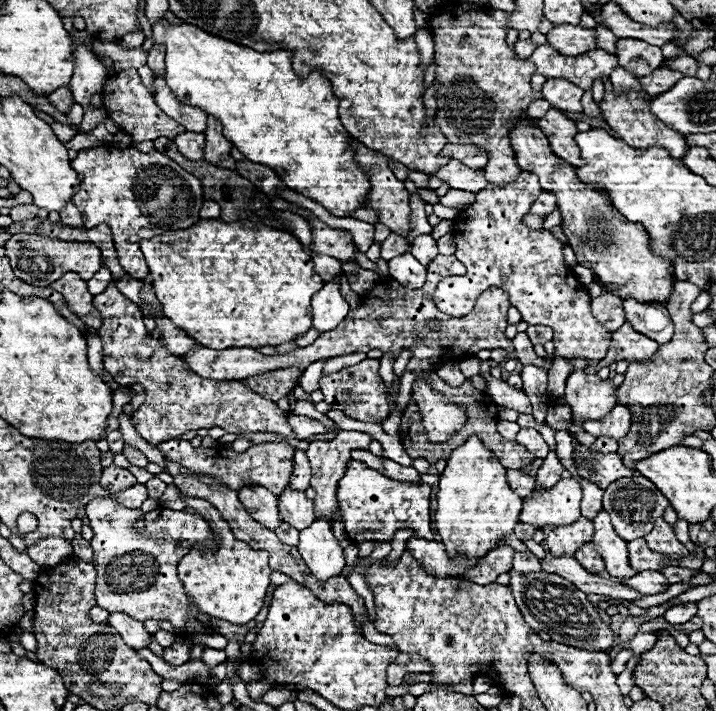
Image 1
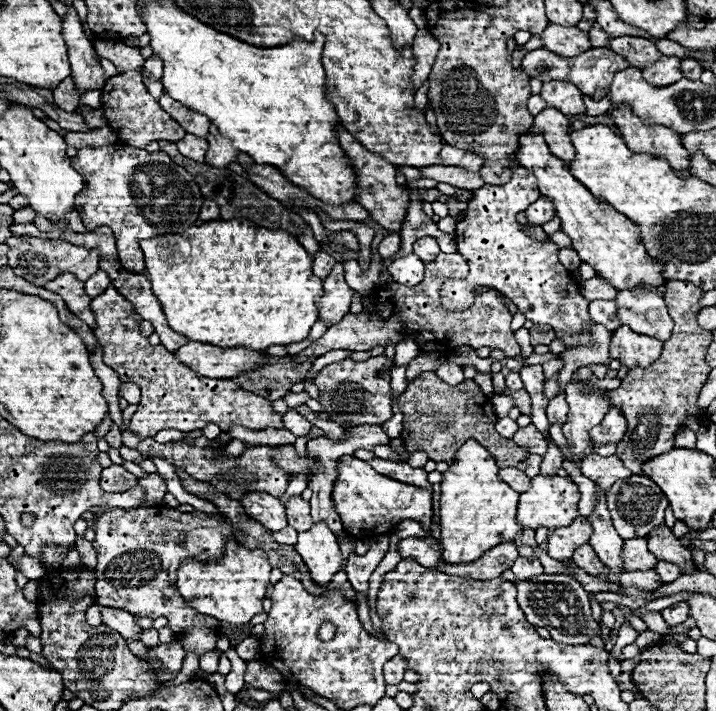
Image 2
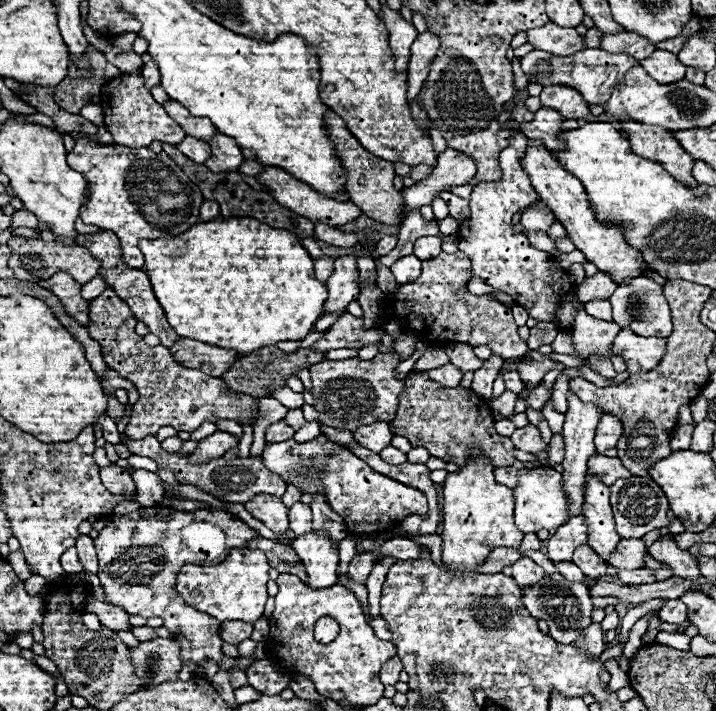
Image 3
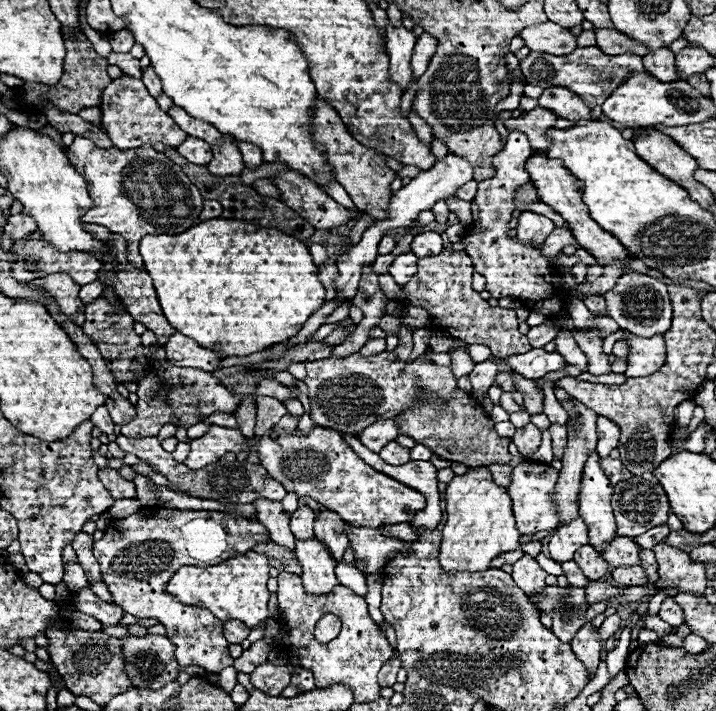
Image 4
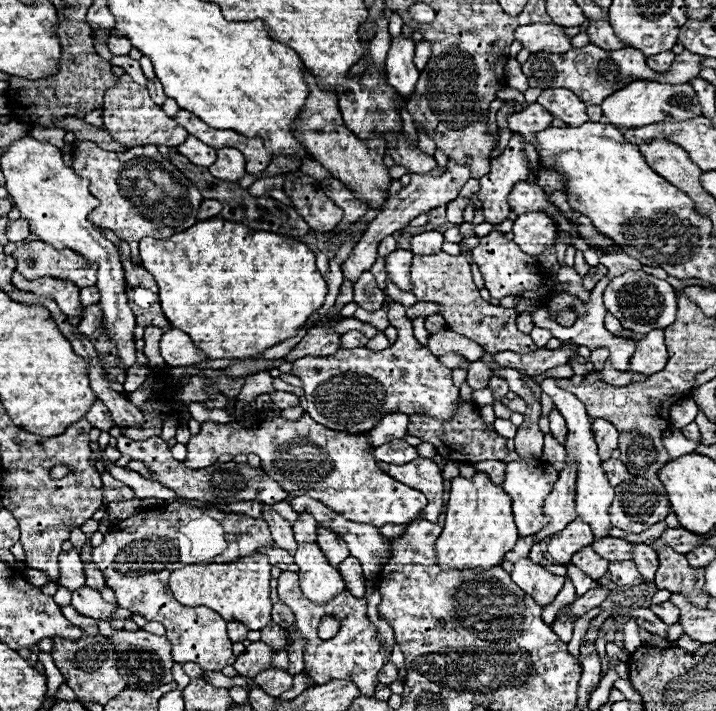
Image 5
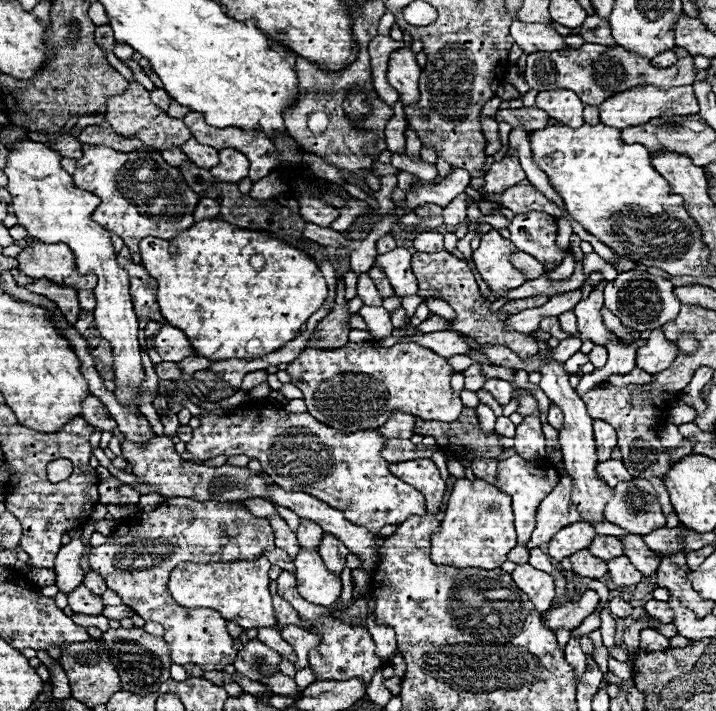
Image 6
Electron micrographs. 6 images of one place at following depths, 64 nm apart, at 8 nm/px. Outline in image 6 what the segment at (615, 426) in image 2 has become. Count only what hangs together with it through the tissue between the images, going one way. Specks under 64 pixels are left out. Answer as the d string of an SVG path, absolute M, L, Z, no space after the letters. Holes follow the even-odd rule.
M596 420L594 422L594 440L596 440L596 450L598 450L598 462L608 460L612 448L616 446L614 428L602 420Z

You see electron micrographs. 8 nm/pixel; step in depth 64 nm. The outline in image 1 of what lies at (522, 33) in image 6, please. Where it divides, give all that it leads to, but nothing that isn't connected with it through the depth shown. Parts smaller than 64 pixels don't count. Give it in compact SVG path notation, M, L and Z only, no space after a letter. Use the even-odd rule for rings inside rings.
M560 24L554 26L546 34L548 46L552 46L556 52L562 52L564 56L580 56L588 50L596 50L596 36L592 36L592 30L572 24Z

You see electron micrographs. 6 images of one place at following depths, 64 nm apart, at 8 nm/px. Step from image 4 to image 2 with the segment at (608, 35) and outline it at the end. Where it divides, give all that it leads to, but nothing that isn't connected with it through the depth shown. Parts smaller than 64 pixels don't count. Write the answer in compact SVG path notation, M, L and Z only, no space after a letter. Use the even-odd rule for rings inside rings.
M618 36L612 38L608 48L620 56L626 56L626 60L630 62L630 66L638 66L644 68L648 64L652 64L652 60L660 58L658 48L654 46L654 42L640 38L640 36Z

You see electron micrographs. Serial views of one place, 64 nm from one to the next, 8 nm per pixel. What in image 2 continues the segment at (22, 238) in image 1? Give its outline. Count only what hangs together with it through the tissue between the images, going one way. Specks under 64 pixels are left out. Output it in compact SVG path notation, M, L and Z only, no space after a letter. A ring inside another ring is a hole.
M12 236L6 240L6 244L10 246L8 264L14 268L14 274L22 276L34 286L44 286L46 282L54 280L58 274L64 274L64 272L72 272L80 282L86 282L92 274L100 270L98 266L100 258L96 250L74 246L64 240L40 240L32 236Z

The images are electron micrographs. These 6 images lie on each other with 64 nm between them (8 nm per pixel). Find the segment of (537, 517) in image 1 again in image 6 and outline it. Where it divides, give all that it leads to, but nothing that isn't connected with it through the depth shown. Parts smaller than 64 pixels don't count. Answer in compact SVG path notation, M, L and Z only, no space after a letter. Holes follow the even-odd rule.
M518 454L500 460L498 462L498 476L496 476L496 488L504 494L512 496L512 508L514 508L514 524L516 524L516 534L518 534L518 544L526 544L530 540L530 534L536 526L536 508L540 502L552 492L552 488L558 484L560 474L548 460L522 460Z

